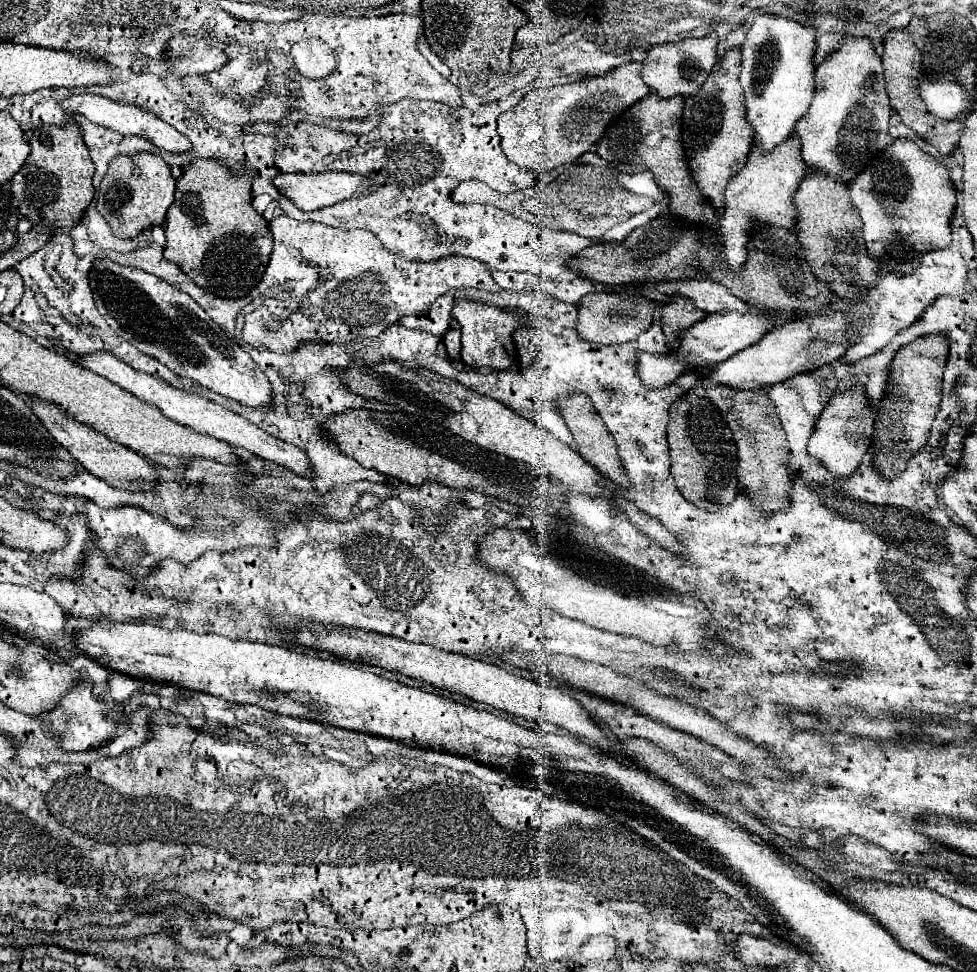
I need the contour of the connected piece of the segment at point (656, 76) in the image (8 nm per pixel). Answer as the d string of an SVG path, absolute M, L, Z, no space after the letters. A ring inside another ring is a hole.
M711 32L703 38L685 38L679 42L657 44L647 50L647 58L643 60L643 80L645 84L657 92L661 98L671 96L689 96L701 88L701 84L711 74L717 64L717 32Z

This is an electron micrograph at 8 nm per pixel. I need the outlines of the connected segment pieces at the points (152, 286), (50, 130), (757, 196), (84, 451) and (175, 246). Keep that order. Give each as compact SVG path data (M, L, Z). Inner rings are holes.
M97 258L89 270L89 280L99 314L121 338L129 342L147 340L165 346L171 354L175 354L175 358L165 358L171 360L169 366L173 366L171 370L175 374L191 378L225 398L253 408L271 402L271 386L261 368L205 314L205 310L189 294L155 274L117 264L111 258Z
M71 118L61 126L41 124L33 130L29 144L31 154L21 168L23 178L13 178L13 196L19 200L21 214L33 224L41 222L55 228L75 224L95 194L91 184L95 166L83 142L81 126Z
M791 134L773 150L751 148L745 166L727 182L725 210L719 226L721 238L725 238L725 256L747 256L747 238L753 222L765 222L773 226L793 228L797 220L797 206L793 196L805 178L805 162L801 158L801 142L797 134Z
M27 394L27 402L33 406L33 412L39 416L39 420L43 422L47 432L61 446L65 446L69 450L69 454L83 468L87 468L95 476L101 476L103 480L109 480L109 484L113 484L115 488L125 488L125 490L149 490L149 488L153 488L153 480L157 478L157 474L153 472L151 464L143 456L139 456L135 450L131 450L119 442L113 442L103 432L97 432L89 424L75 420L59 404L51 404L51 402L47 402L39 396L33 396L33 394Z
M193 158L177 180L175 202L167 210L167 246L163 256L179 264L179 268L201 288L213 292L223 298L241 298L245 296L263 276L263 270L269 262L269 254L273 250L273 240L269 234L269 224L265 218L253 208L251 200L251 176L235 176L229 168L225 168L217 160L201 160Z

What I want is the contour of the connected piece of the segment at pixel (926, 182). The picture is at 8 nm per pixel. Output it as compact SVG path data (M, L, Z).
M897 138L893 144L881 150L877 158L861 174L857 174L857 178L849 184L849 190L851 190L851 202L857 208L857 214L861 216L863 222L863 240L867 244L867 250L875 258L881 258L879 268L893 274L905 274L911 272L915 264L919 264L919 258L913 258L913 250L917 254L923 254L933 248L949 246L951 242L949 220L955 210L955 198L957 198L951 172L945 164L937 162L931 154L923 152L911 138Z

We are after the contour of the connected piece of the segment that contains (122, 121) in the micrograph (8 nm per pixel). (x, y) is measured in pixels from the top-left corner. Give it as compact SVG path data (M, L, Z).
M81 94L81 96L69 96L63 100L63 110L67 114L83 114L87 120L95 122L95 124L103 124L107 128L113 128L115 132L121 132L125 136L129 134L139 134L147 140L151 140L155 146L163 148L163 150L169 150L169 152L187 152L191 150L191 142L181 134L177 132L173 126L169 126L167 122L159 120L155 114L147 112L147 110L141 110L137 106L129 106L129 104L121 104L121 102L113 102L113 100L107 100L103 96L95 96L95 94Z

